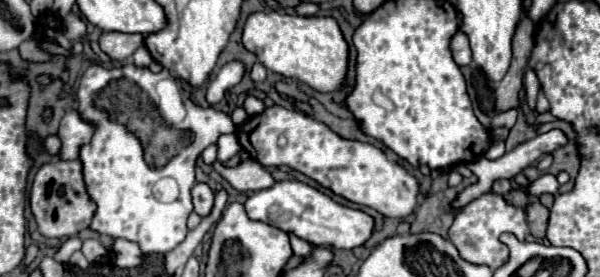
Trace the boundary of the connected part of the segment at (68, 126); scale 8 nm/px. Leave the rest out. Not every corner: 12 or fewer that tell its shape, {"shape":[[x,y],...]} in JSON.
{"shape":[[77,110],[61,120],[60,159],[75,160],[79,148],[93,136],[93,126]]}

